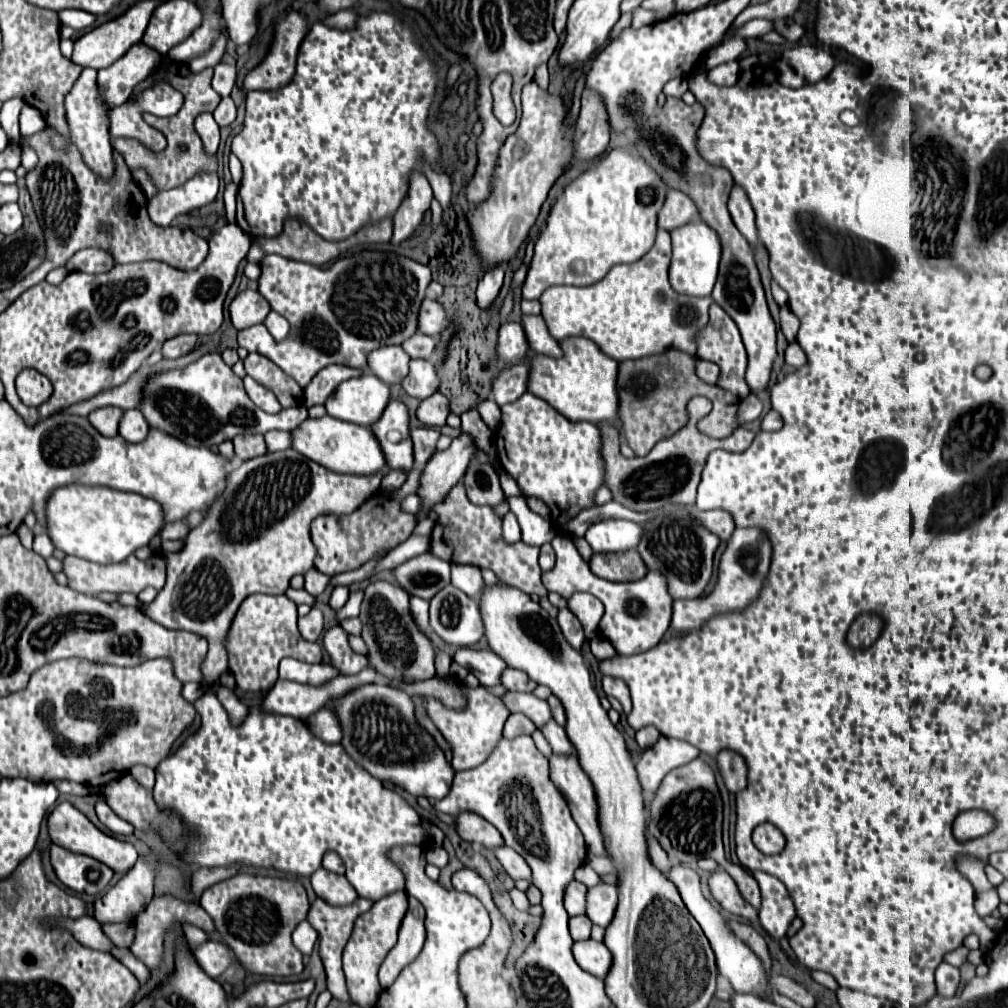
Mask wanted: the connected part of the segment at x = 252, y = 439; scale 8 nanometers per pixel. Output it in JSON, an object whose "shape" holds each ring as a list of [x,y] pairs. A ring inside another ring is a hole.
{"shape":[[[236,435],[232,443],[234,443],[236,457],[240,457],[242,461],[254,459],[266,453],[266,443],[262,435]]]}

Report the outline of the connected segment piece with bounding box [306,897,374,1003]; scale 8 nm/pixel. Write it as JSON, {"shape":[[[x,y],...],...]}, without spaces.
{"shape":[[[316,897],[316,901],[310,905],[308,909],[308,923],[316,929],[318,933],[318,953],[320,953],[320,959],[322,959],[322,965],[324,965],[324,971],[326,971],[326,985],[328,985],[328,991],[332,993],[334,999],[342,1001],[342,1003],[352,1003],[350,995],[348,995],[348,989],[346,989],[346,979],[344,979],[344,971],[342,971],[342,949],[344,945],[348,943],[350,935],[352,935],[352,929],[354,929],[354,921],[358,915],[366,913],[370,907],[374,905],[374,901],[368,901],[368,899],[362,899],[358,897],[354,903],[350,905],[344,905],[344,907],[336,907],[336,905],[330,905],[326,903],[324,899]]]}

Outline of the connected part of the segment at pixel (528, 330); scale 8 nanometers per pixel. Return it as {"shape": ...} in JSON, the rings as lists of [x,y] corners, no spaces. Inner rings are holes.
{"shape":[[[522,315],[522,327],[528,339],[528,347],[536,353],[550,355],[550,357],[560,357],[562,349],[558,341],[546,331],[544,319],[540,315]]]}

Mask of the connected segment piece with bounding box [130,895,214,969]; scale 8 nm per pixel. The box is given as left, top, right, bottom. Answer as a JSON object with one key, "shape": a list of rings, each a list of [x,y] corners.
{"shape":[[[154,897],[152,903],[138,913],[138,917],[134,919],[136,923],[136,939],[132,943],[132,953],[144,961],[144,965],[148,969],[154,969],[162,963],[162,935],[174,925],[174,923],[194,923],[196,927],[204,929],[204,931],[214,931],[214,923],[210,919],[210,915],[200,907],[200,905],[194,905],[194,903],[184,903],[184,901],[178,901],[174,897]]]}

